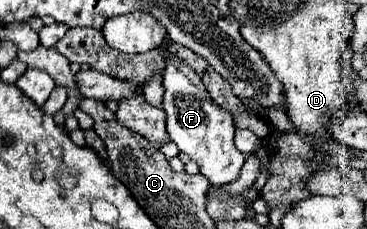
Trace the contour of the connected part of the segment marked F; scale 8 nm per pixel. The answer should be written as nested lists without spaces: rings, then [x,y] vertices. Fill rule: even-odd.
[[[171,59],[163,73],[165,101],[163,109],[167,113],[167,131],[177,143],[179,151],[187,153],[199,165],[201,173],[209,179],[213,187],[227,187],[239,177],[241,167],[247,161],[247,153],[241,153],[233,145],[233,117],[227,109],[219,107],[207,93],[201,77],[183,61]]]

